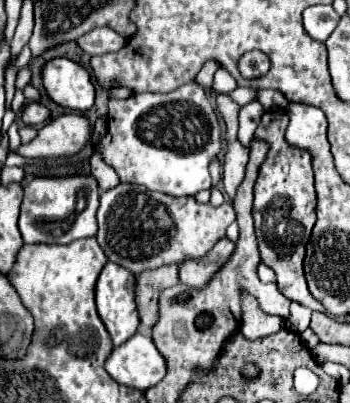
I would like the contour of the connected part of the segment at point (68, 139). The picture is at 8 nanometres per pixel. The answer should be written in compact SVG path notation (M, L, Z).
M67 113L41 127L37 137L17 149L23 157L59 157L75 155L87 143L91 133L89 121L79 113Z

